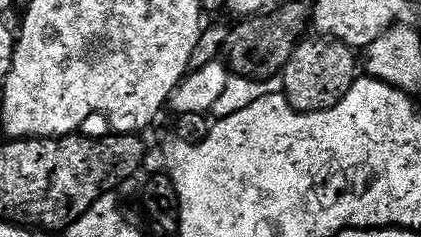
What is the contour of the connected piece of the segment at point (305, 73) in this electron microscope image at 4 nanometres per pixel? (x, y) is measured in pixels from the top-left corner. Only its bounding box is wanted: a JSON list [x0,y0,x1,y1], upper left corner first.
[281,39,357,113]

